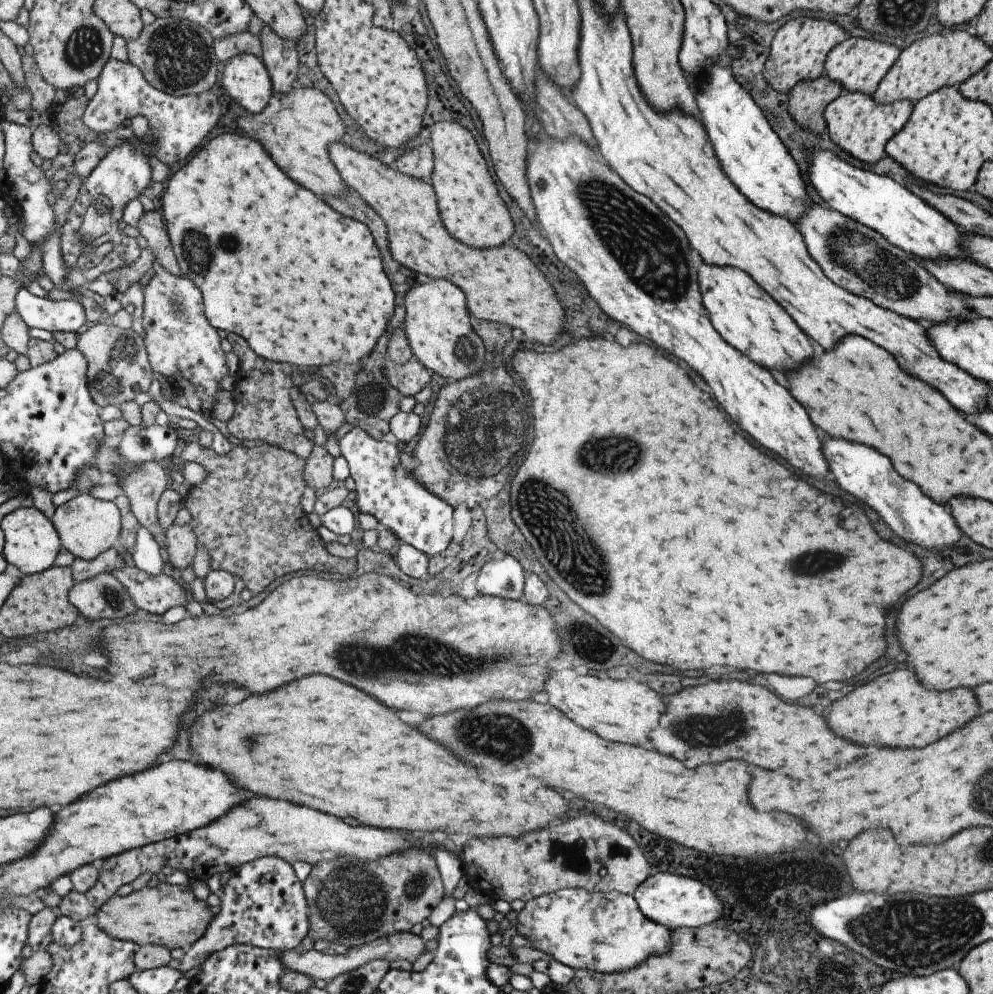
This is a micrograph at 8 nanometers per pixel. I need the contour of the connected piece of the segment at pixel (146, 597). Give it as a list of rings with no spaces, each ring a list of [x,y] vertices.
[[[125,564],[111,569],[110,573],[123,586],[129,600],[141,610],[161,615],[173,606],[184,606],[186,603],[183,588],[171,574],[147,574],[135,565]]]

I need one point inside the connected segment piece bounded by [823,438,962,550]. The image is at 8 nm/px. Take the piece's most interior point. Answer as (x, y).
(865, 474)

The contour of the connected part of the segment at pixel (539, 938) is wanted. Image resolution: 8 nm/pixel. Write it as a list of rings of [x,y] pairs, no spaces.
[[[564,888],[524,901],[514,921],[516,934],[529,940],[529,945],[569,968],[585,969],[596,973],[614,973],[637,966],[649,955],[665,952],[670,943],[668,928],[645,918],[631,895],[617,891],[586,891]]]

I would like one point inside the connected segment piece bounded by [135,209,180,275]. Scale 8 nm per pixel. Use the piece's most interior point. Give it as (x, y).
(150, 225)

